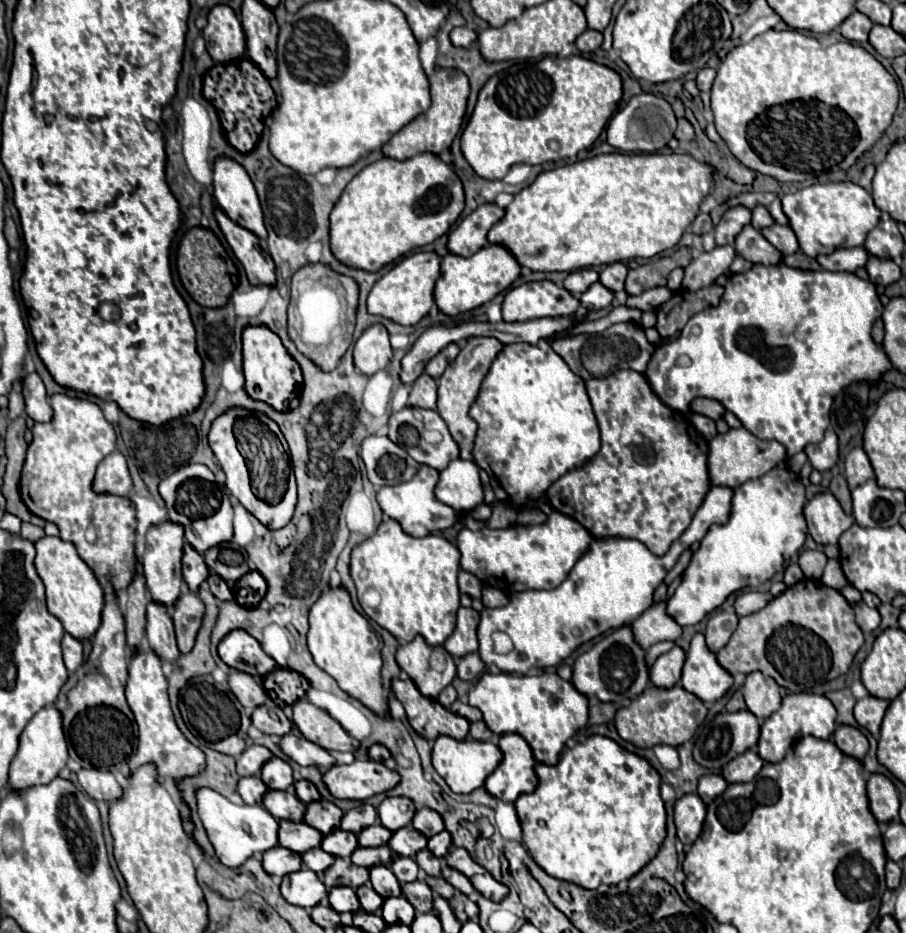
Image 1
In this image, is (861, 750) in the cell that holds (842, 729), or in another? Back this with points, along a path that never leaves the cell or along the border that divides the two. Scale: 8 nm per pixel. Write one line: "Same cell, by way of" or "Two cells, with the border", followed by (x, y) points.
Same cell, by way of (859, 746)

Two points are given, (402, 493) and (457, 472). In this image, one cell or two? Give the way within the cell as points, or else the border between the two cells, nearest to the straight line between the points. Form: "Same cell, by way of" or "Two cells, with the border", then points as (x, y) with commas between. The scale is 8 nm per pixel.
Two cells, with the border (439, 471), (439, 481), (434, 491), (437, 500), (447, 504), (447, 506), (451, 506), (451, 508), (454, 508), (461, 514)

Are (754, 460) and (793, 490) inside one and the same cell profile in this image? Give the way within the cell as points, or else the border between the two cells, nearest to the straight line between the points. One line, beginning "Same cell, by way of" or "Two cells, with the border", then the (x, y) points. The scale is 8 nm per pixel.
Two cells, with the border (733, 489), (741, 487), (741, 484), (745, 484), (749, 480), (761, 478), (761, 476), (764, 476), (775, 466), (785, 464)

